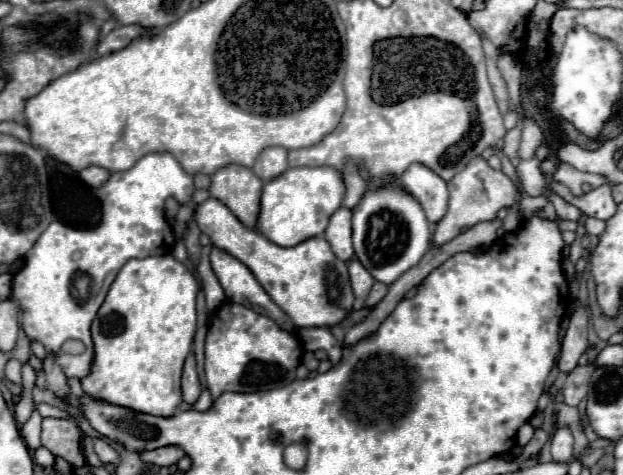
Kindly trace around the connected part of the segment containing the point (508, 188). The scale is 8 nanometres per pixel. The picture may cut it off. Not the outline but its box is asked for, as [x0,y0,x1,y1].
[433,156,515,246]

